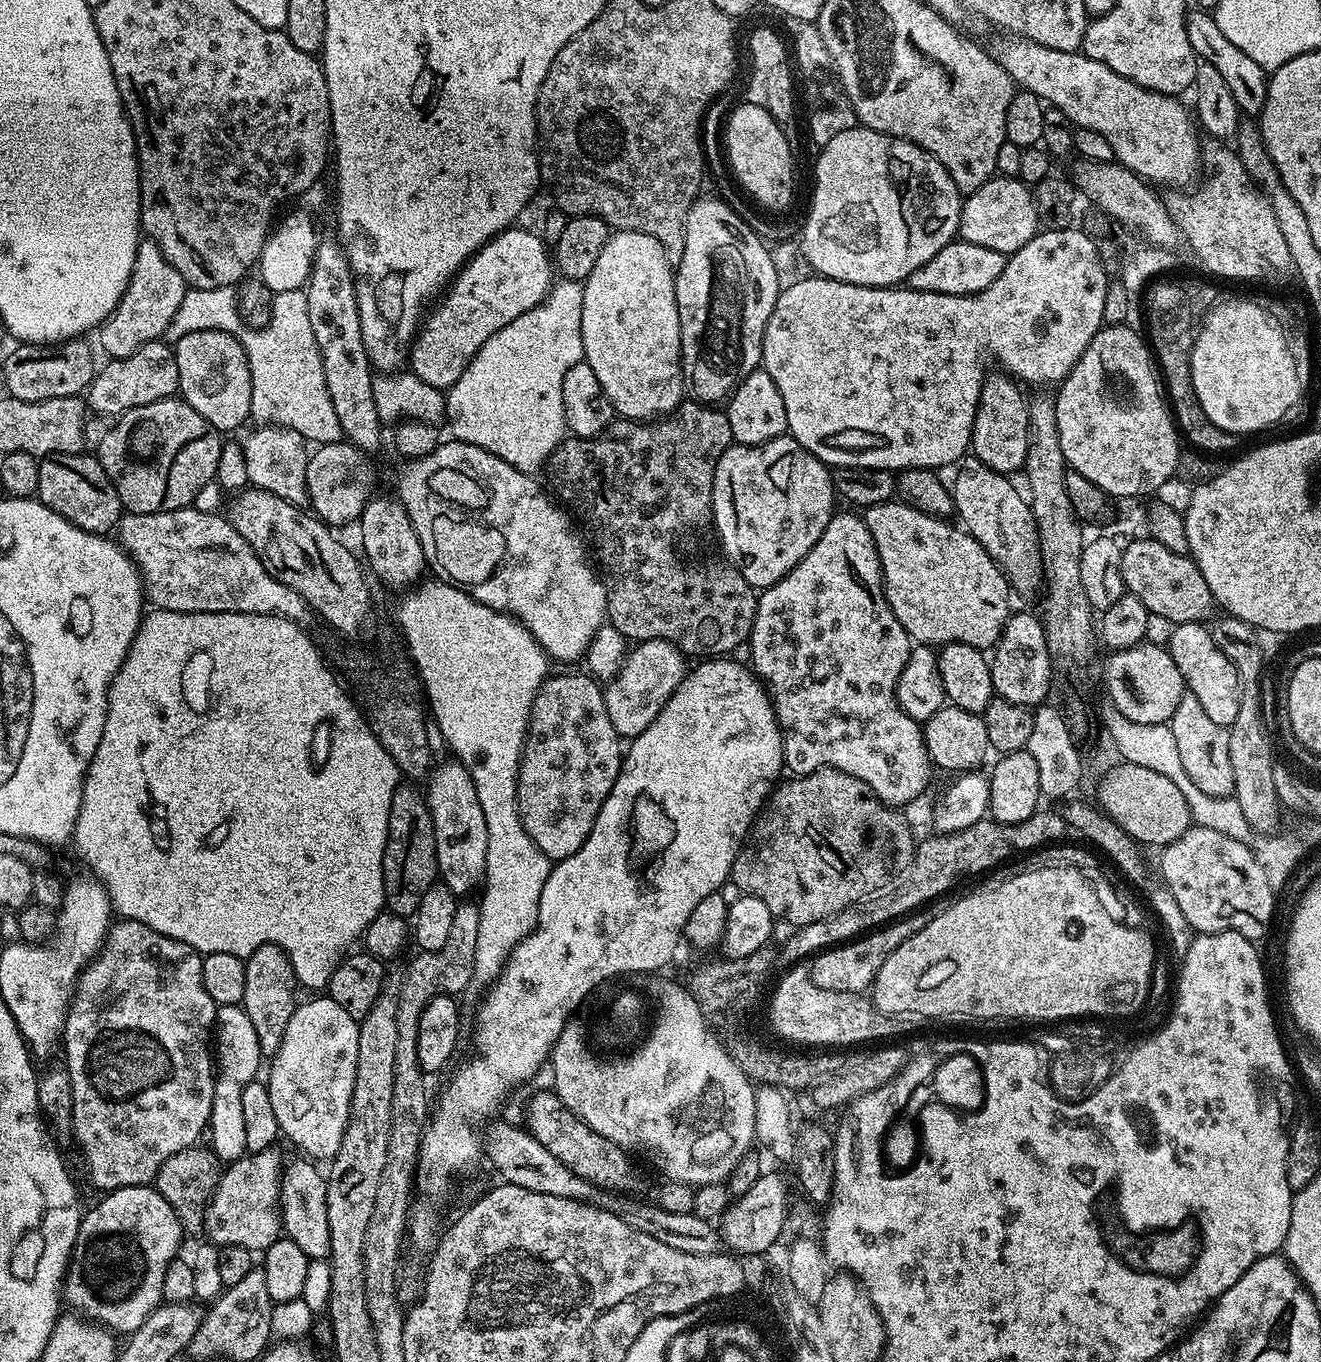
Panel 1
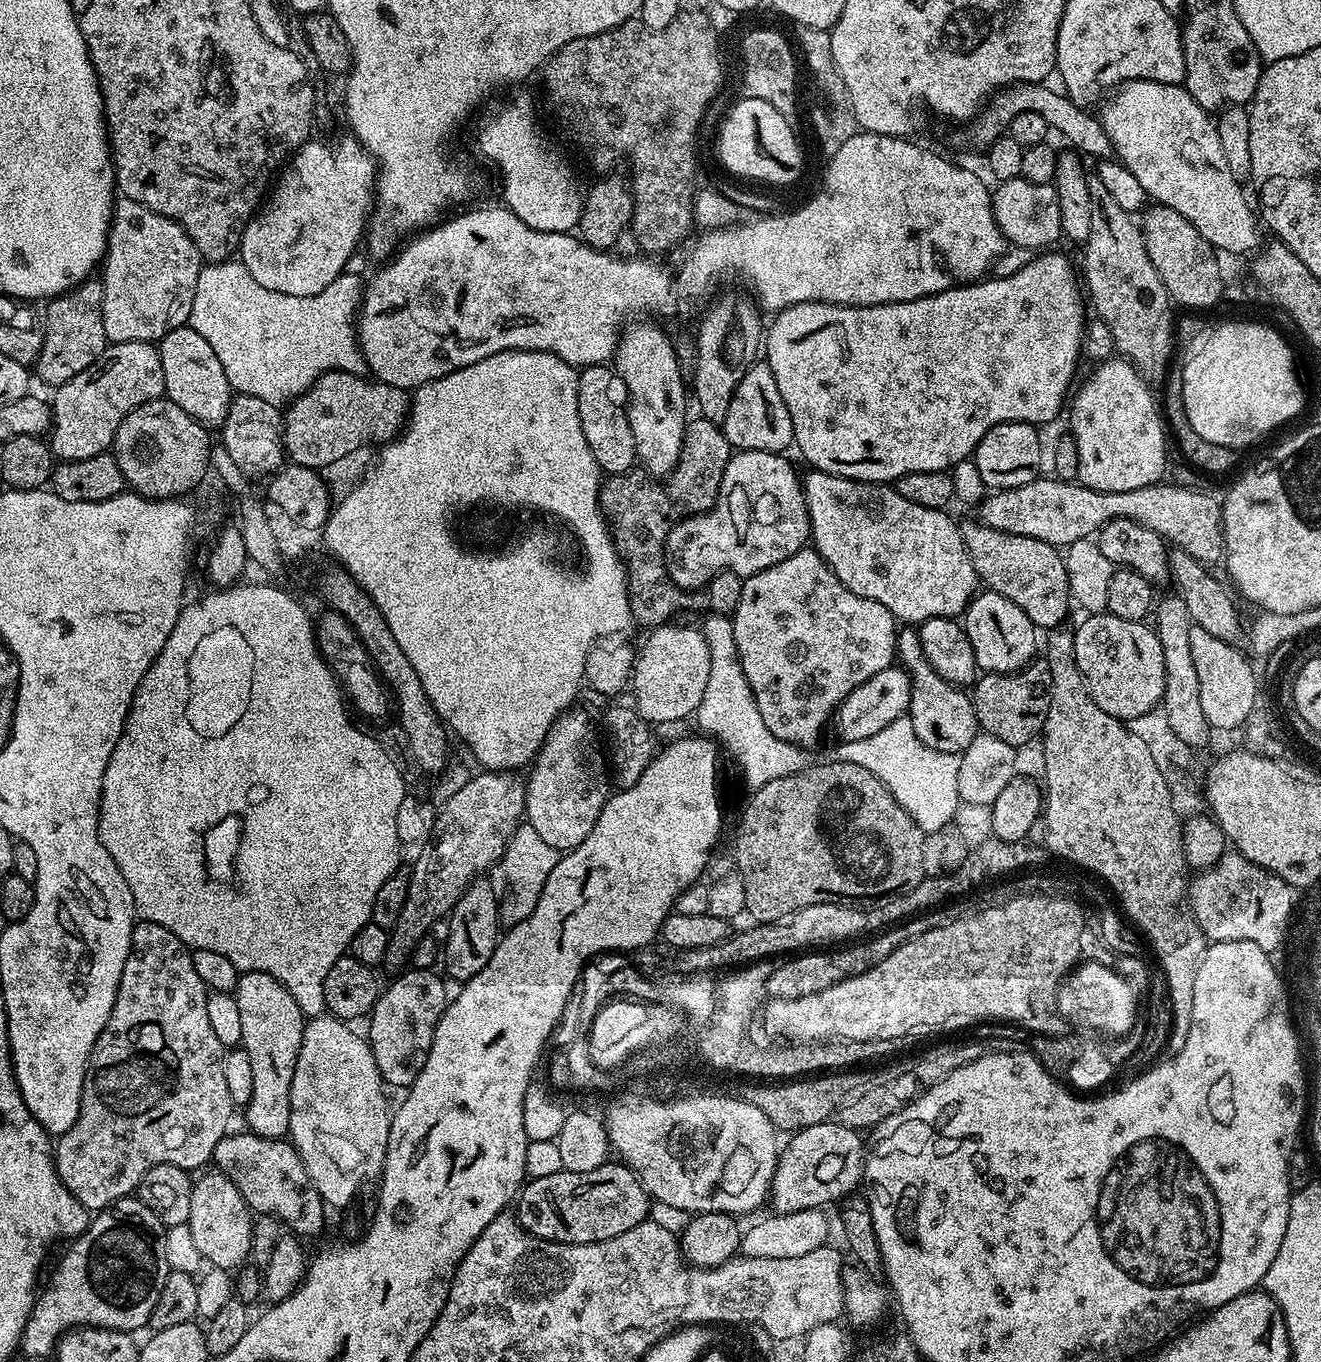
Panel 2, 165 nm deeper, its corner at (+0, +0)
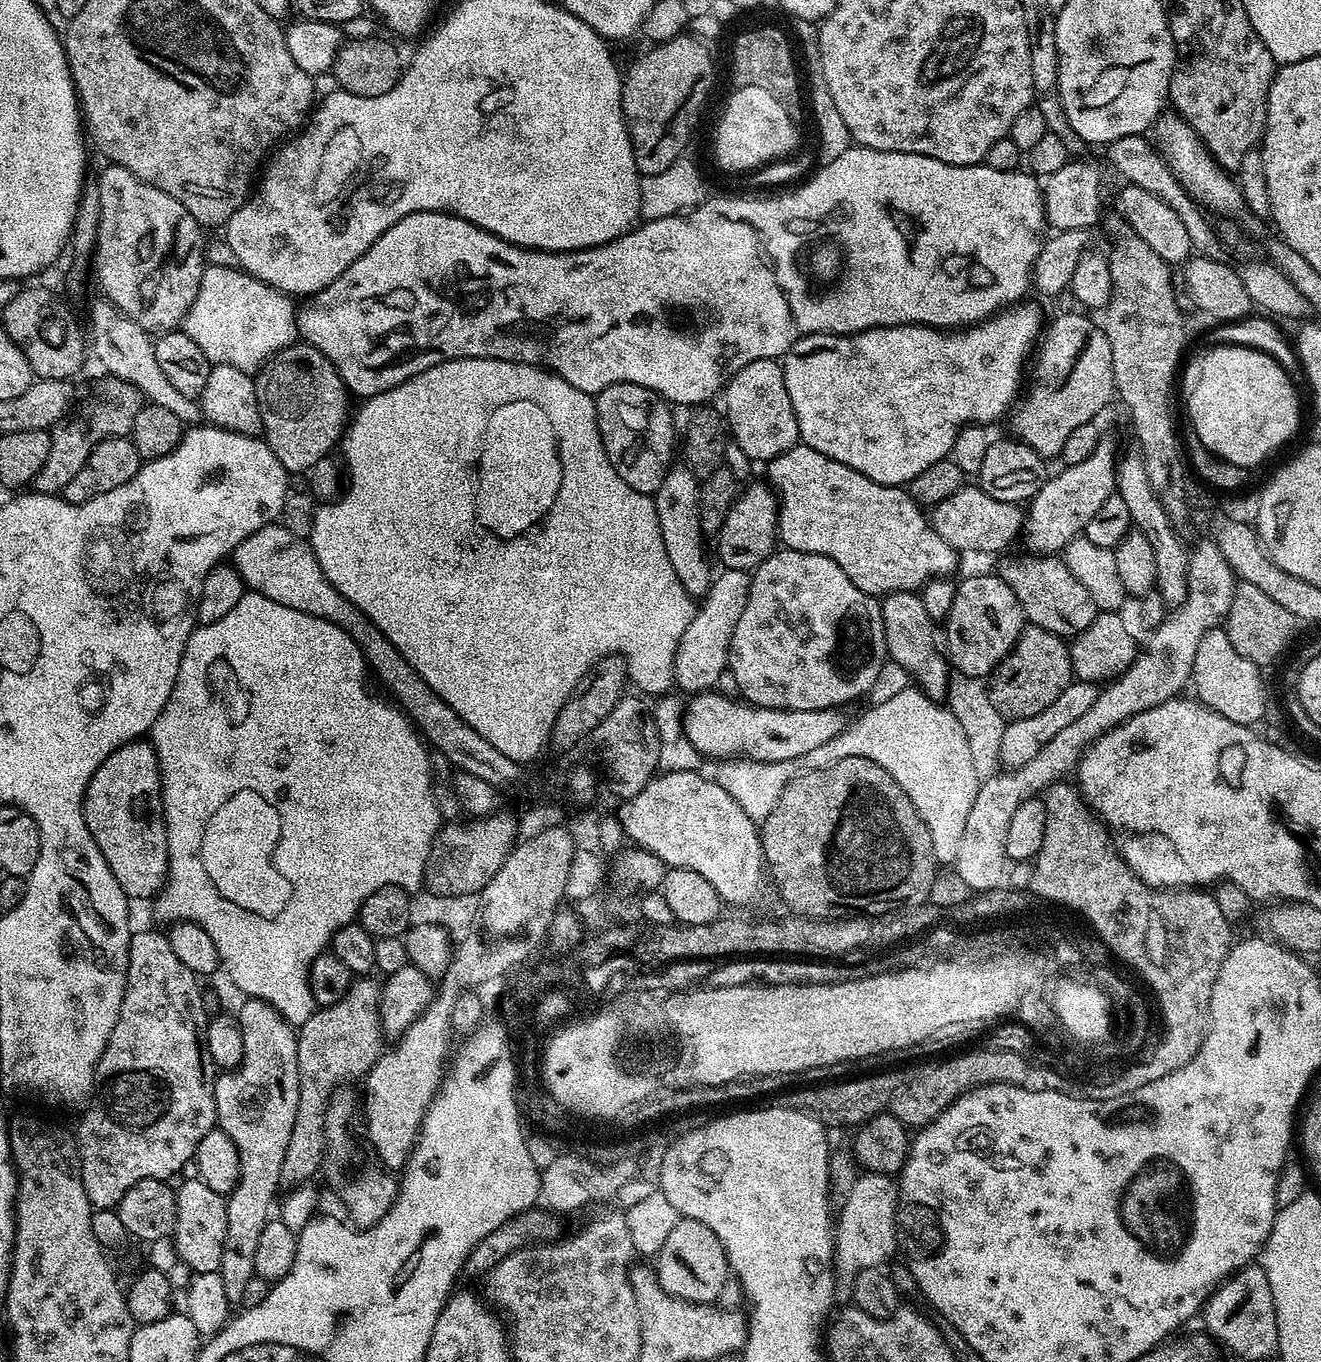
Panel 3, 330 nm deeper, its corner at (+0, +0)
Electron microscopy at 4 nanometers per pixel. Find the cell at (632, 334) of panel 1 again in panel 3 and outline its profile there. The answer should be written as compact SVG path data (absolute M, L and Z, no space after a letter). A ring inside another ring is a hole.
M673 466L668 469L662 486L654 493L656 513L662 530L662 546L670 554L670 566L678 574L678 582L694 598L702 598L714 579L714 571L708 565L708 556L704 553L706 537L700 521L702 519L702 492L698 487L698 477L689 468Z

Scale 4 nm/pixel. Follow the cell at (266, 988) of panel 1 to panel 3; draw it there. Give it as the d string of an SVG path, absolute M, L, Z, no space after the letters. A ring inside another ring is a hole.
M251 998L238 1011L242 1030L242 1062L215 1077L214 1102L216 1123L234 1142L240 1174L226 1199L226 1238L222 1242L220 1277L226 1286L229 1305L240 1304L250 1278L255 1276L254 1258L262 1226L274 1212L274 1201L281 1191L280 1174L289 1145L290 1130L298 1114L298 1046L297 1029L261 1000Z

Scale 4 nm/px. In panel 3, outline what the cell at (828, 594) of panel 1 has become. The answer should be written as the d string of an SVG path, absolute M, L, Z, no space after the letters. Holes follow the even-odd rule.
M793 548L773 551L754 569L751 578L750 598L728 647L727 671L732 673L736 692L758 708L786 710L840 708L850 703L852 696L867 697L888 655L880 600L858 590L838 562Z

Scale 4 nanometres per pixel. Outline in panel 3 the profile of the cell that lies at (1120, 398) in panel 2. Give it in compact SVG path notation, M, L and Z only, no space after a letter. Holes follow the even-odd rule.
M1107 438L1097 443L1094 454L1078 466L1061 467L1060 476L1049 475L1048 481L1038 489L1026 508L1026 519L1022 540L1028 543L1029 553L1036 554L1044 550L1063 550L1070 541L1083 533L1086 522L1094 518L1098 506L1106 502L1116 491L1116 467L1118 451Z

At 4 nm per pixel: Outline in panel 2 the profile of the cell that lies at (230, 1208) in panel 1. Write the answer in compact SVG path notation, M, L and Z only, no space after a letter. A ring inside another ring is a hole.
M219 1170L205 1171L201 1180L197 1179L192 1186L190 1194L190 1218L186 1225L188 1236L192 1239L192 1244L196 1247L196 1252L213 1268L226 1268L236 1270L249 1259L249 1252L252 1244L252 1223L253 1217L250 1215L248 1203L238 1194L234 1182Z

